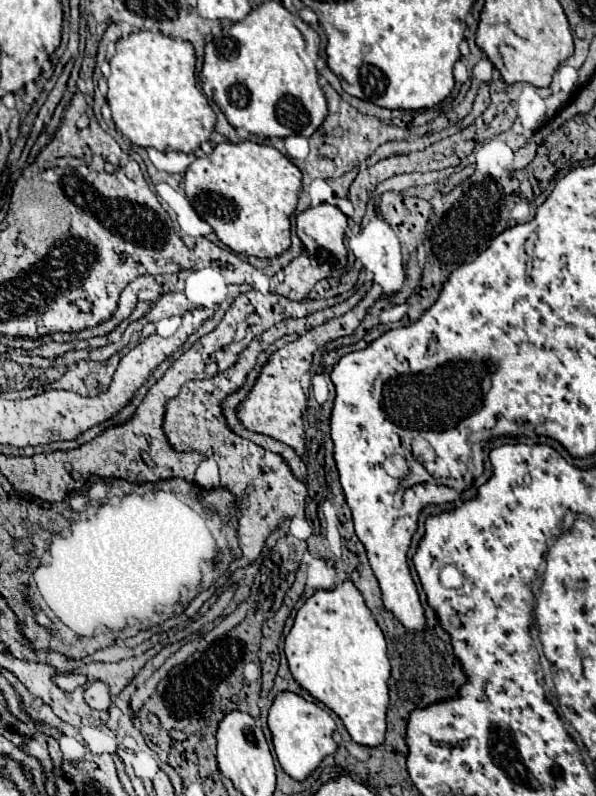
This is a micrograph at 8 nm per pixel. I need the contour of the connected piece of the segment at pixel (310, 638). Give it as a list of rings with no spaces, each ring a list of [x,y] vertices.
[[[342,581],[334,589],[318,589],[298,609],[294,625],[286,635],[284,651],[294,679],[344,721],[348,733],[356,743],[374,747],[384,741],[386,709],[388,709],[388,675],[390,675],[386,641],[372,611],[364,603],[362,593],[352,581]]]

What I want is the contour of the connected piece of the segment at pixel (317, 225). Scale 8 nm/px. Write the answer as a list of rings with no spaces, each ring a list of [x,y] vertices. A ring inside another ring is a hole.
[[[322,203],[308,207],[296,217],[296,233],[306,251],[318,261],[330,267],[346,267],[348,253],[344,247],[344,233],[348,217],[334,205]]]

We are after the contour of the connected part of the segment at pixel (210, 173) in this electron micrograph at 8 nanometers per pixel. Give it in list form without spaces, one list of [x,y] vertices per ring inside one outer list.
[[[254,141],[220,143],[208,157],[198,157],[184,173],[184,191],[198,215],[214,229],[218,239],[236,253],[254,257],[278,257],[290,247],[290,215],[296,209],[302,185],[300,169],[276,147]]]

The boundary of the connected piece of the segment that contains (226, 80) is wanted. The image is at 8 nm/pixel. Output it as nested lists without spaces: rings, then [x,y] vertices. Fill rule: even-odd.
[[[266,1],[254,7],[246,19],[222,27],[220,35],[206,43],[204,67],[200,71],[200,85],[208,99],[212,99],[230,125],[246,129],[252,135],[264,137],[288,137],[302,135],[310,137],[326,119],[326,99],[318,85],[318,73],[314,61],[318,59],[318,39],[314,33],[312,49],[306,45],[304,33],[296,25],[296,17],[278,1]]]

